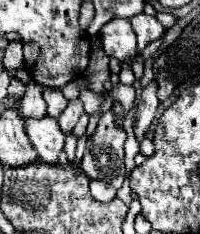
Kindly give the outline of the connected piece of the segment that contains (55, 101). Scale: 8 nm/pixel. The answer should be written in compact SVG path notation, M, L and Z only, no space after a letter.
M50 87L44 89L44 99L48 103L48 115L54 115L54 117L58 117L68 103L68 99L60 93L60 89L50 89Z

